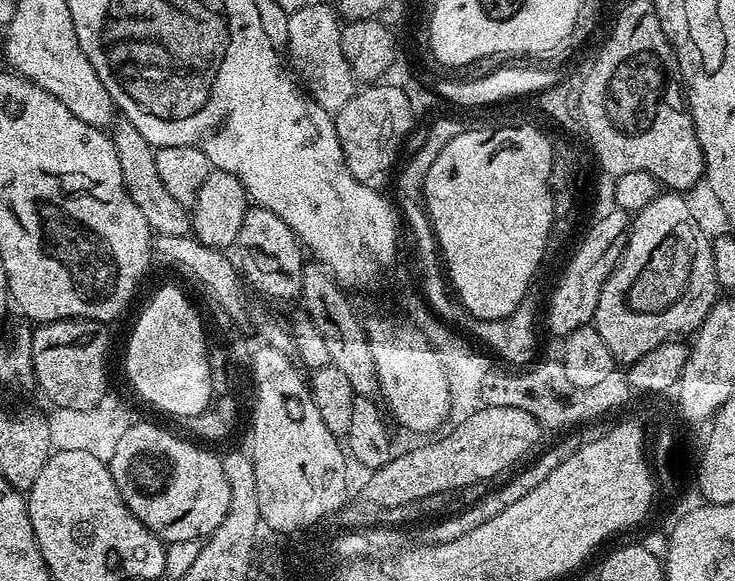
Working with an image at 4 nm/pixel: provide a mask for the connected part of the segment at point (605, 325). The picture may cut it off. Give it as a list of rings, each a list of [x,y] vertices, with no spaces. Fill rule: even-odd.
[[[671,190],[665,191],[663,194],[656,196],[642,211],[635,213],[631,217],[628,238],[623,241],[620,261],[616,263],[616,269],[606,278],[606,282],[602,286],[602,294],[598,294],[598,306],[596,307],[594,326],[598,330],[598,334],[602,334],[602,342],[606,342],[613,361],[620,363],[621,360],[624,366],[631,366],[638,358],[642,358],[642,354],[650,354],[650,350],[654,350],[654,346],[662,346],[667,340],[673,338],[687,337],[687,332],[688,335],[695,333],[696,329],[699,328],[702,321],[706,318],[706,314],[710,314],[710,310],[718,299],[718,285],[716,275],[714,274],[712,240],[710,236],[707,236],[700,229],[700,224],[696,221],[696,216],[692,213],[691,206],[684,199],[685,197],[683,195]]]

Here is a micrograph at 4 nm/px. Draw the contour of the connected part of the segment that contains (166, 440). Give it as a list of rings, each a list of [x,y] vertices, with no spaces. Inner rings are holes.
[[[132,422],[113,450],[113,457],[106,462],[134,518],[138,518],[138,522],[142,522],[142,526],[150,529],[165,545],[211,536],[222,524],[230,506],[230,484],[222,468],[220,456],[204,449],[207,447],[188,440],[183,440],[182,437],[175,436],[156,424]]]

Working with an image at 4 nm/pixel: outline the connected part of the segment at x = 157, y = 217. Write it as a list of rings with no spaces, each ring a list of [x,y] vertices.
[[[120,118],[111,125],[110,135],[114,150],[118,150],[118,163],[122,166],[122,182],[126,182],[126,190],[130,198],[134,198],[134,206],[142,210],[142,218],[152,227],[157,237],[162,235],[186,236],[190,232],[190,212],[178,198],[166,191],[166,186],[158,174],[156,165],[156,148],[142,134],[138,134],[138,126]]]

